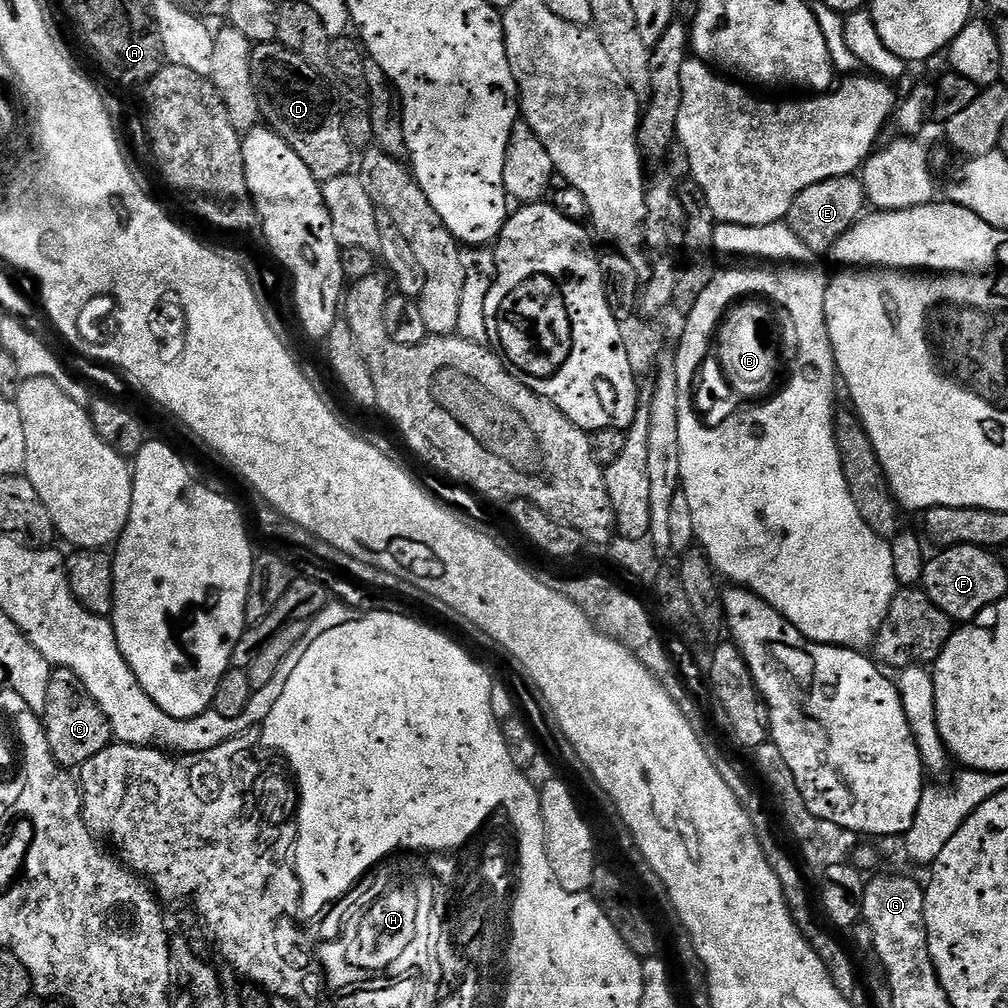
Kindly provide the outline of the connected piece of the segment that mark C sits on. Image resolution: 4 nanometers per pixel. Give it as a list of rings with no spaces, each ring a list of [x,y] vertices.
[[[56,668],[50,678],[50,691],[46,694],[46,710],[42,713],[46,738],[50,742],[52,756],[62,768],[79,769],[99,751],[106,750],[113,743],[112,727],[102,714],[98,702],[90,698],[82,678],[65,668]]]

